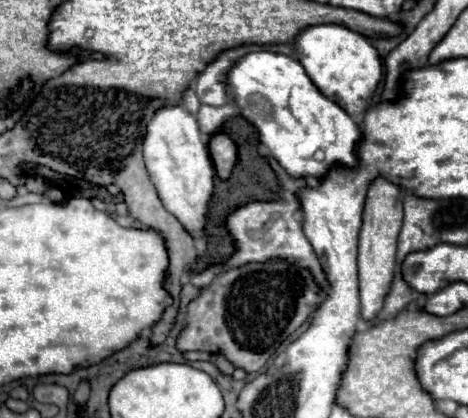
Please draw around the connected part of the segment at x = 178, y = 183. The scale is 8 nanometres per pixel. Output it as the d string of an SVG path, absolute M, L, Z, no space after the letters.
M183 106L157 110L153 120L147 124L143 158L163 206L183 224L183 228L193 238L205 238L207 206L215 190L215 170L209 158L209 148L201 140L195 116L189 114Z

